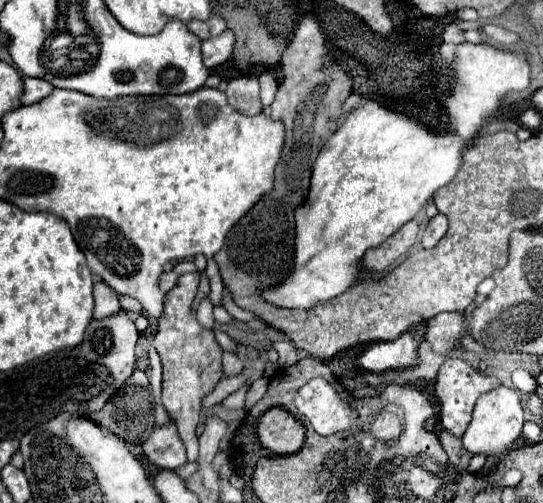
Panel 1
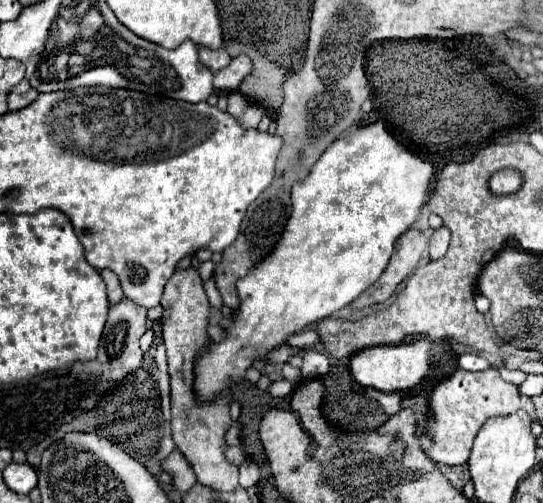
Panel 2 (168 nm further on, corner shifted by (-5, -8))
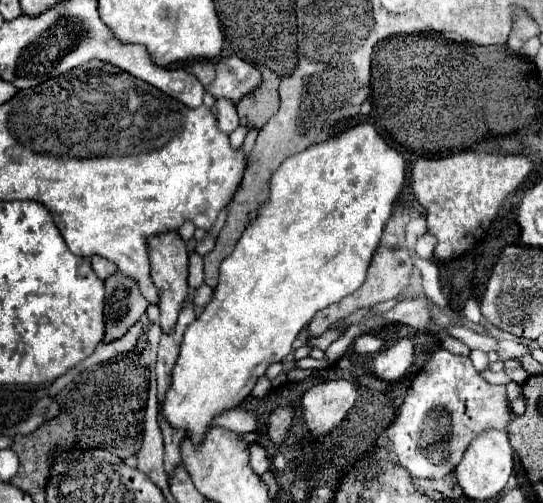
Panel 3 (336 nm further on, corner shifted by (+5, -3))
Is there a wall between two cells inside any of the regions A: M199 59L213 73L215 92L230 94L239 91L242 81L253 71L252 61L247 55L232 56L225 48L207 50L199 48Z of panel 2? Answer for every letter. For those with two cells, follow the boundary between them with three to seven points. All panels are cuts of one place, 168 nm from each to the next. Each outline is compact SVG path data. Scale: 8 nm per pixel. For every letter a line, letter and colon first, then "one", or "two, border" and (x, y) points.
A: two, border (233, 56), (223, 69), (213, 74)

